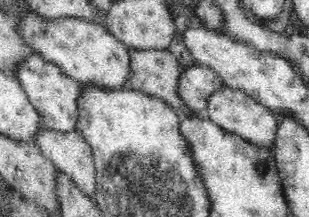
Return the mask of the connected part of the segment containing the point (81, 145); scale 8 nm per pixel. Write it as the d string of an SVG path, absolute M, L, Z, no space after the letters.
M46 126L35 135L34 141L45 157L64 172L84 194L92 196L96 189L96 168L91 146L82 133L57 131Z

